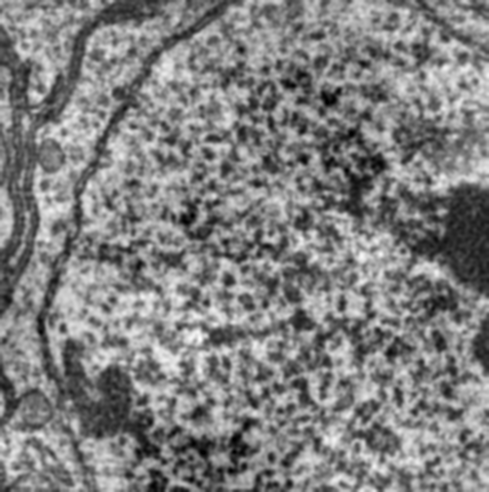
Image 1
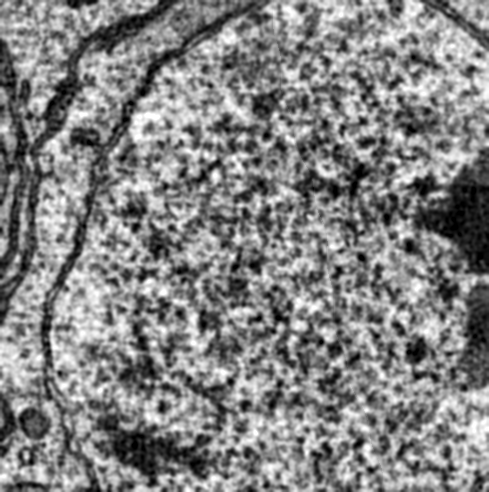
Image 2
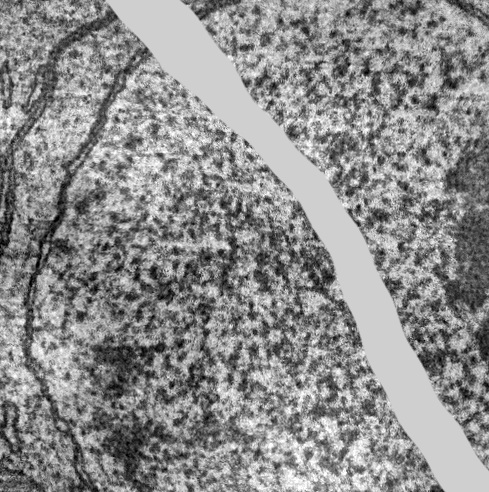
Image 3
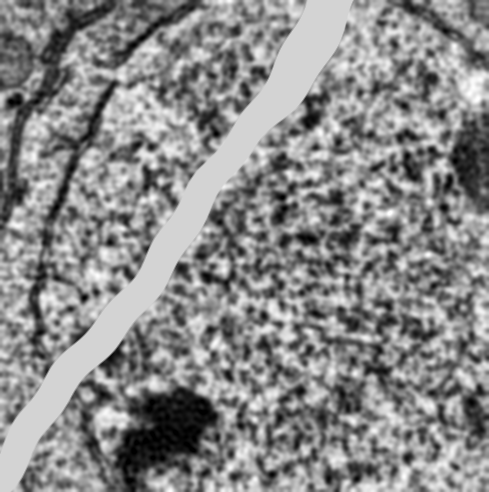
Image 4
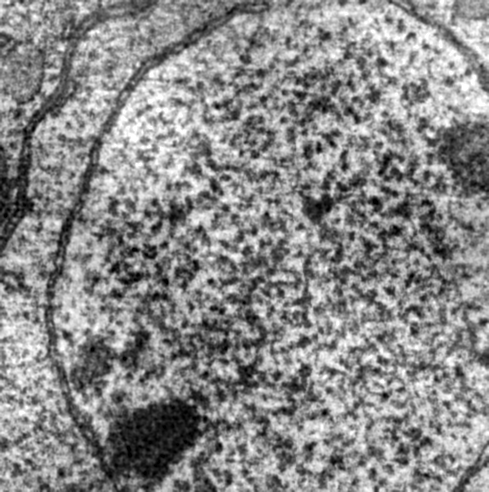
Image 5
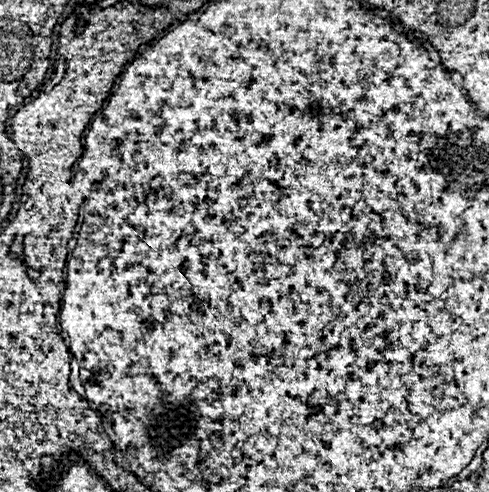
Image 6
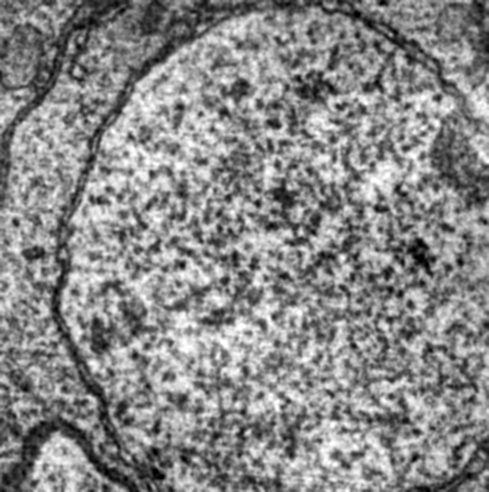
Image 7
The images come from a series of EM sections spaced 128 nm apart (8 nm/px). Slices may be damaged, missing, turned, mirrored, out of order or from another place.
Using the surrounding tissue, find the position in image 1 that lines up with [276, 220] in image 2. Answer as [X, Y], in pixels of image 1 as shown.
[272, 205]

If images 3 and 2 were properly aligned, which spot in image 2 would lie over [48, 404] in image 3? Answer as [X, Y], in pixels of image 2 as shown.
[61, 413]

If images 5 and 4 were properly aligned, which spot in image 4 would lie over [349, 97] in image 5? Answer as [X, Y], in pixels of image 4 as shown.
[362, 108]

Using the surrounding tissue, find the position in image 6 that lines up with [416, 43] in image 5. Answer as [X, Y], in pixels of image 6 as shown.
[408, 48]

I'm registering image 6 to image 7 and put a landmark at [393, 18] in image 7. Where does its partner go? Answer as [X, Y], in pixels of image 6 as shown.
[385, 9]

